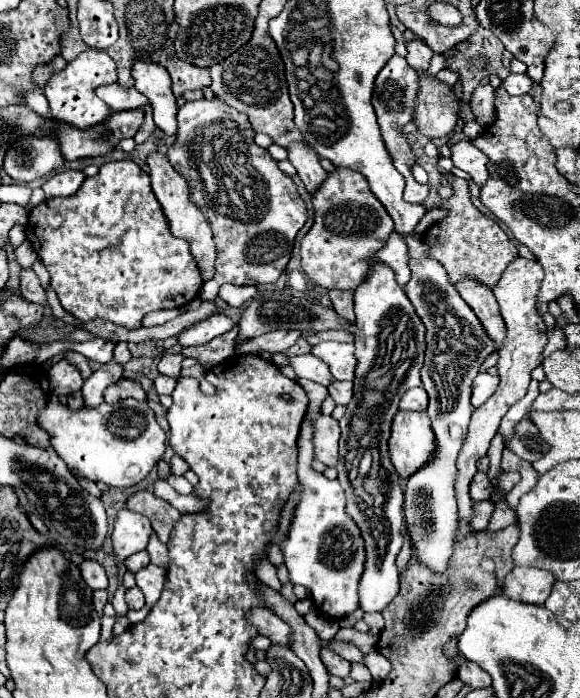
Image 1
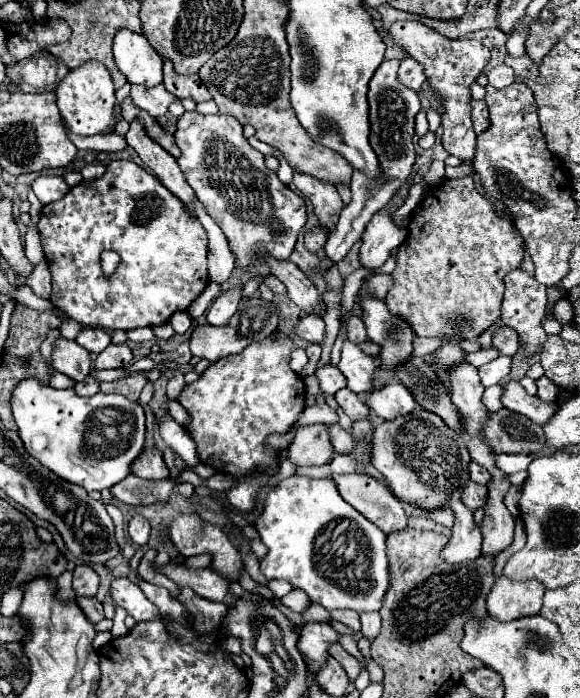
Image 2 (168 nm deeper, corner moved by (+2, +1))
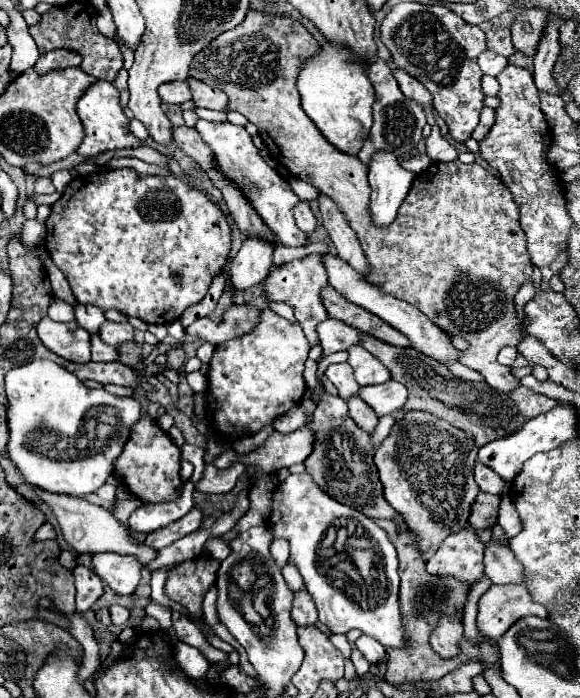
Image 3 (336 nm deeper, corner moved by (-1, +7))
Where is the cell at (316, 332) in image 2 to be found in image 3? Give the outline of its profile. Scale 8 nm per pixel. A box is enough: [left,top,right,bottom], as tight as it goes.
[316,319,358,355]

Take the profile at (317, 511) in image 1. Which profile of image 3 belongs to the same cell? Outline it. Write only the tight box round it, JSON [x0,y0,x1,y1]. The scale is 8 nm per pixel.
[268,473,404,647]

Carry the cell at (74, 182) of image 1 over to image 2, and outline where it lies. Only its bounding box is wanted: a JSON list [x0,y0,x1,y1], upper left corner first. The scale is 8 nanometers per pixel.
[31,175,69,205]

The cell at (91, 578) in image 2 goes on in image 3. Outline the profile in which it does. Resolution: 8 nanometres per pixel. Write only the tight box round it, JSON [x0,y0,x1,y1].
[72,565,104,611]

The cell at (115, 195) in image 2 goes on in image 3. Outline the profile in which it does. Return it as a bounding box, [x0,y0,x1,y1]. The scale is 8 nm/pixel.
[44,167,230,325]

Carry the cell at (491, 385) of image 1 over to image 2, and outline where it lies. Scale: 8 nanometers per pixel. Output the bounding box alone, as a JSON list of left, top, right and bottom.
[479,355,511,387]

